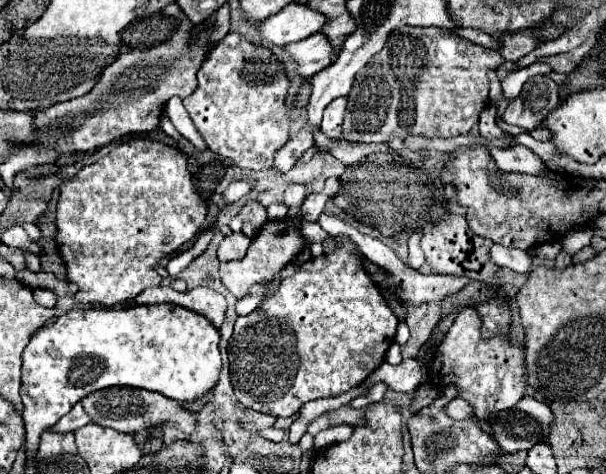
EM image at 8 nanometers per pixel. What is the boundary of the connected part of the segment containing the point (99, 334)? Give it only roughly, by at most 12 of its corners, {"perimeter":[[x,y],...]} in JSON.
{"perimeter":[[177,304],[71,310],[27,344],[25,458],[95,390],[215,388],[219,330]]}

